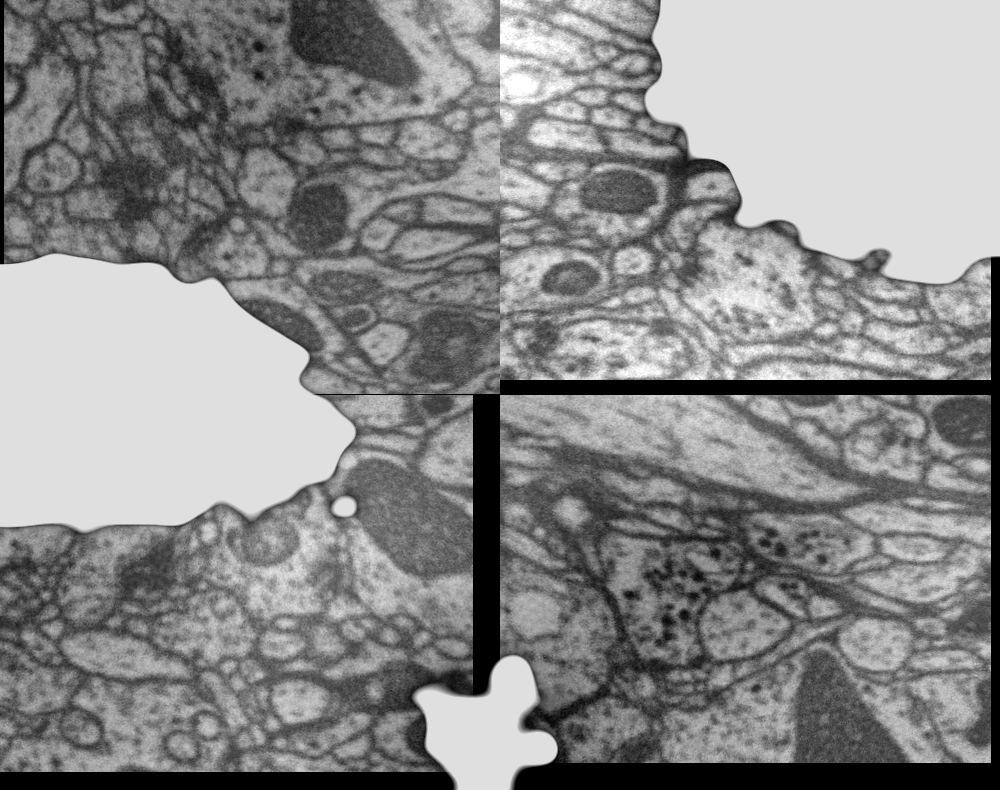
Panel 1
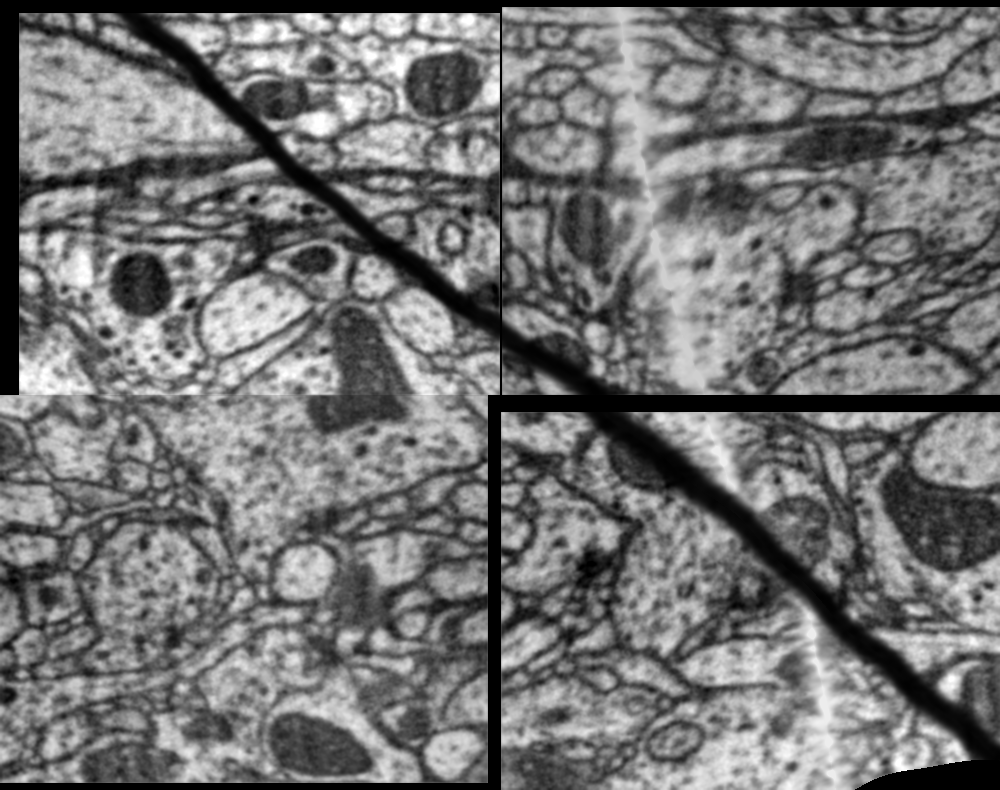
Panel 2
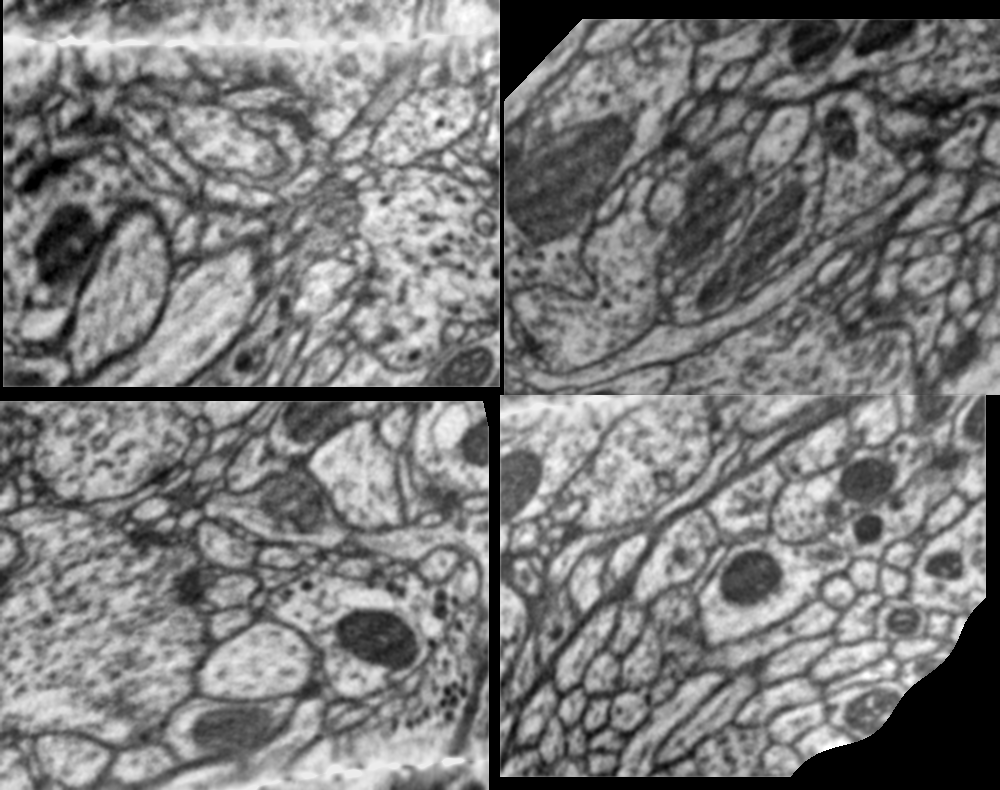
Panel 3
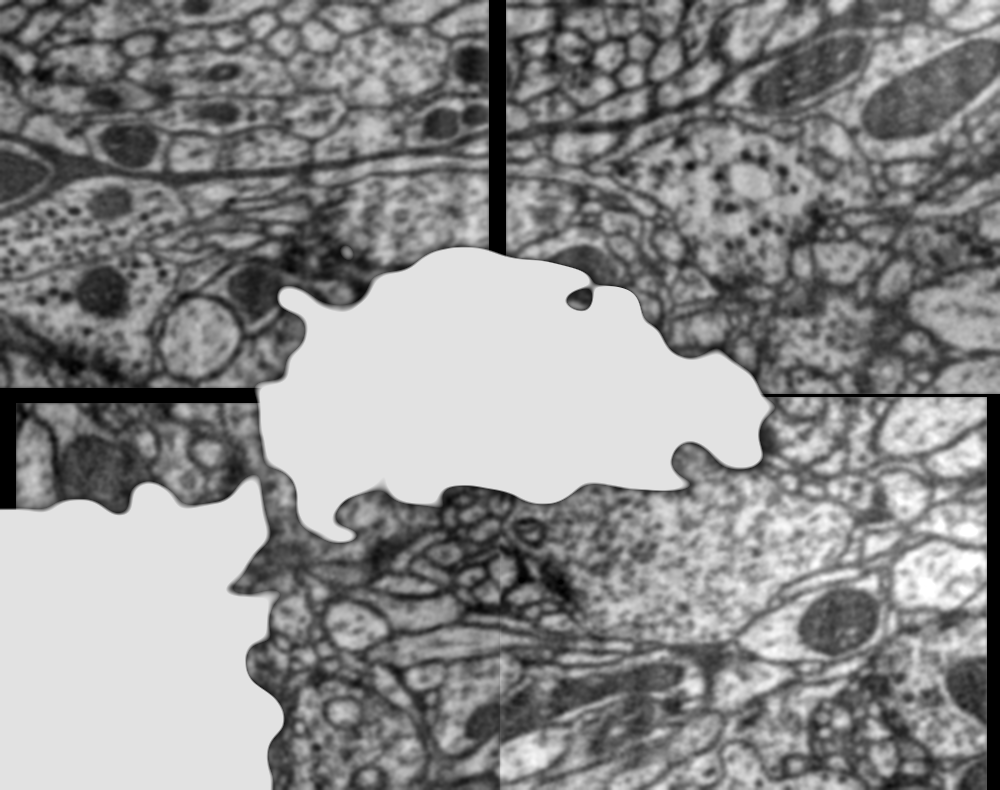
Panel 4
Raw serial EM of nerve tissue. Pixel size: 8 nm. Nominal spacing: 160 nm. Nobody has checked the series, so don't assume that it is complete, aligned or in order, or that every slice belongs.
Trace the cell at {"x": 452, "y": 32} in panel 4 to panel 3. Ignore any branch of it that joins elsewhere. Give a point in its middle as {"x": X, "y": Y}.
{"x": 635, "y": 762}

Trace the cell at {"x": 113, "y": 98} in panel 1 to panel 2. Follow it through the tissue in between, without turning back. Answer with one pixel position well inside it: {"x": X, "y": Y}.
{"x": 133, "y": 477}

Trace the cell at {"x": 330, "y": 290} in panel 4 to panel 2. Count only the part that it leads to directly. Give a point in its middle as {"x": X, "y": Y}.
{"x": 378, "y": 279}

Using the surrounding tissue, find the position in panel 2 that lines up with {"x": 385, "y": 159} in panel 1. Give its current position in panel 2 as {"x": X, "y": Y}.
{"x": 421, "y": 526}

